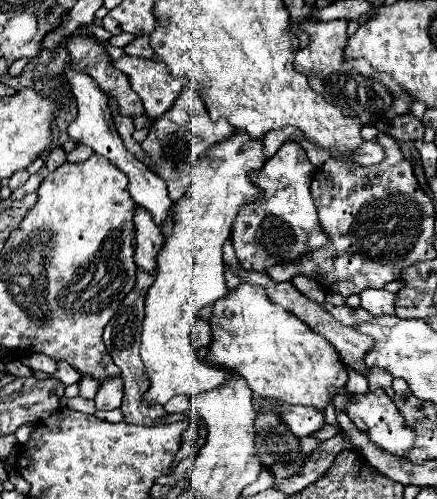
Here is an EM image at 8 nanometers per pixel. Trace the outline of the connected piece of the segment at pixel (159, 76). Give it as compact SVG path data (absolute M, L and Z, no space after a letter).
M122 56L112 62L130 80L132 90L142 98L146 114L154 120L162 116L178 94L186 88L184 78L174 78L162 62Z

